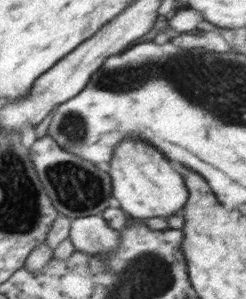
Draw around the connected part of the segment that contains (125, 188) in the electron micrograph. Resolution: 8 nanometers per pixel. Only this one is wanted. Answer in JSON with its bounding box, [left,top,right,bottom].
[105,138,190,222]

